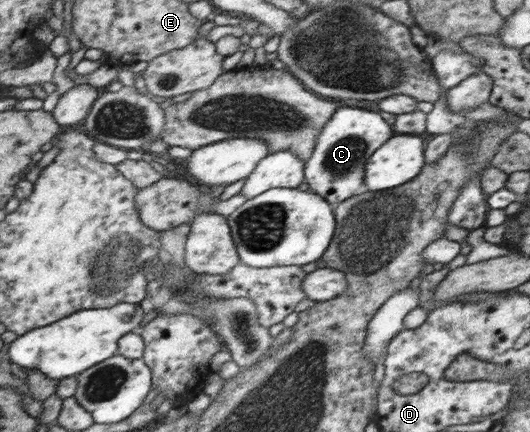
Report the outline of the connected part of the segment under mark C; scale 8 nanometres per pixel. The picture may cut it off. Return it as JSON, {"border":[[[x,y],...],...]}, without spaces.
{"border":[[[336,109],[336,117],[324,124],[324,133],[316,136],[316,153],[307,159],[304,181],[309,191],[319,194],[324,201],[339,204],[360,193],[364,183],[365,164],[376,148],[382,147],[392,137],[392,129],[382,121],[377,110]]]}

